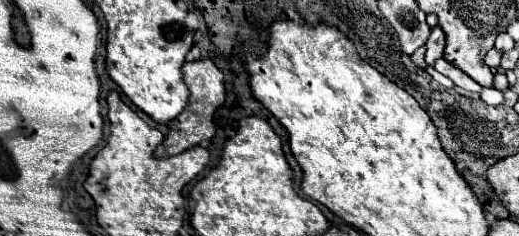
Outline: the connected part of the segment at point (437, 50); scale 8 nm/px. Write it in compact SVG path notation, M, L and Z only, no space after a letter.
M439 25L431 29L431 35L429 35L425 47L427 47L427 53L425 53L427 65L433 65L439 57L443 57L443 49L445 49L445 33L443 33L443 29L441 29Z

